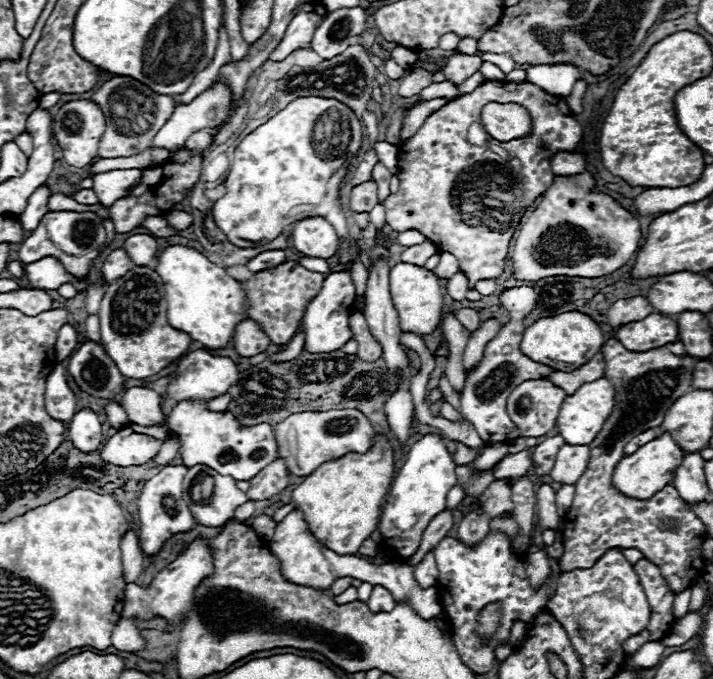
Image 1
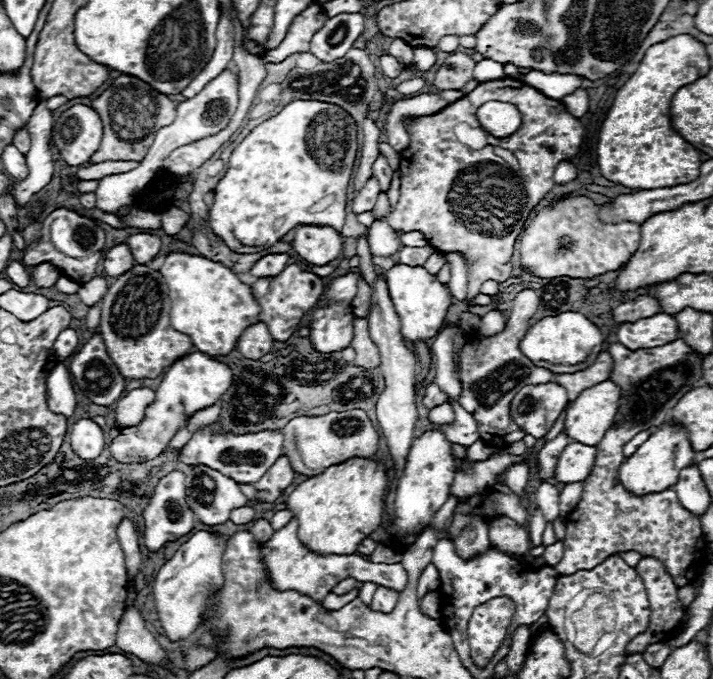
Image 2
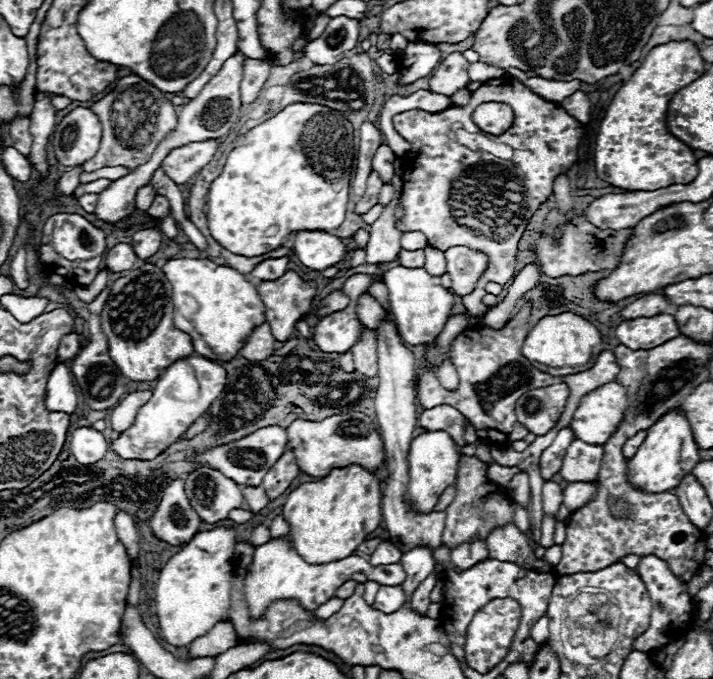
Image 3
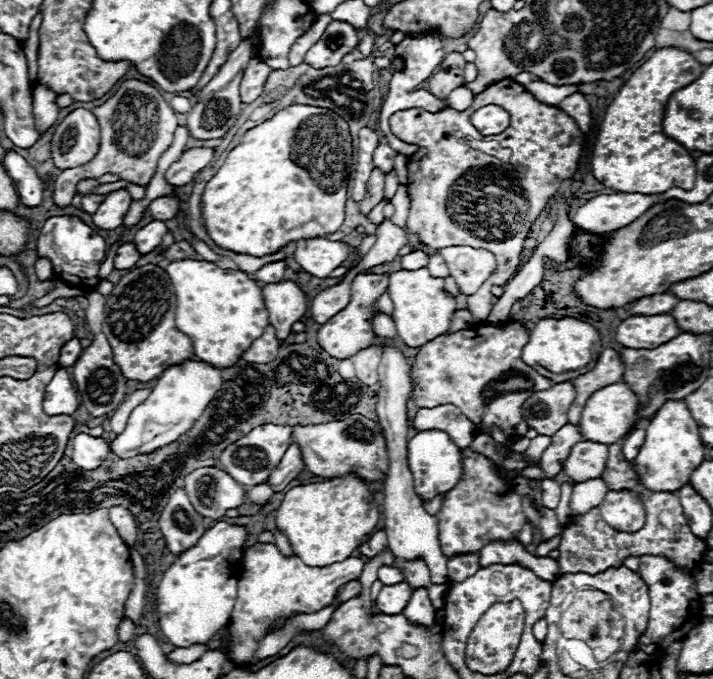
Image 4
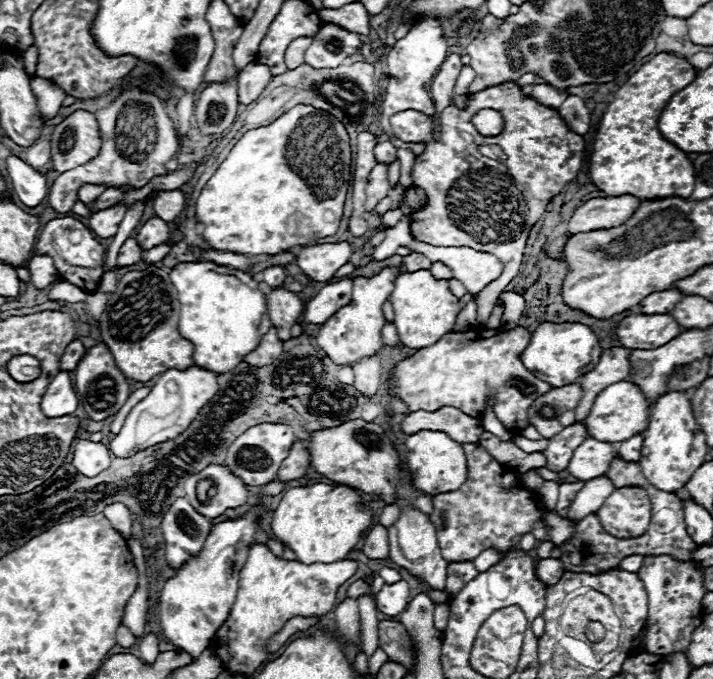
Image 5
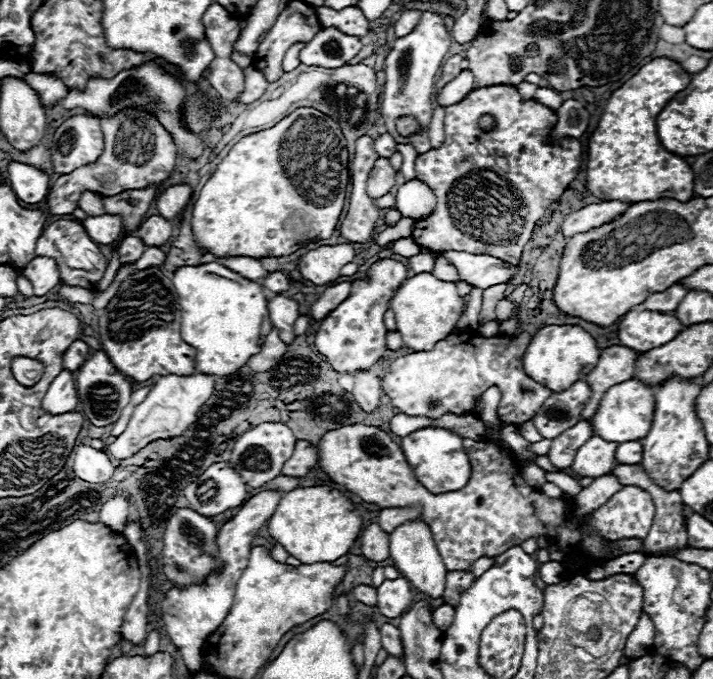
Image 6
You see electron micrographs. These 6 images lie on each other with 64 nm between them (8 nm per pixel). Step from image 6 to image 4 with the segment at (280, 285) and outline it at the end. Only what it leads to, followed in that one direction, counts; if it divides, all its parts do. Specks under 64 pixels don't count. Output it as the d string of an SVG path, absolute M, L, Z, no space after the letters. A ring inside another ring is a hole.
M278 260L278 262L262 266L258 272L254 272L254 276L262 284L272 284L272 282L280 282L284 278L284 270L286 270L286 260Z

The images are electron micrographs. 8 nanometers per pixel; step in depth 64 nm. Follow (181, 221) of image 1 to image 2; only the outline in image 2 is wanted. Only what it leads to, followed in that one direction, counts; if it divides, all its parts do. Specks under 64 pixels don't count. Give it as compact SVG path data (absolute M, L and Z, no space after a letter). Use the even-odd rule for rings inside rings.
M170 206L168 210L162 212L162 228L170 230L170 236L178 234L190 220L192 220L190 214L186 214L184 210L174 208L174 206Z

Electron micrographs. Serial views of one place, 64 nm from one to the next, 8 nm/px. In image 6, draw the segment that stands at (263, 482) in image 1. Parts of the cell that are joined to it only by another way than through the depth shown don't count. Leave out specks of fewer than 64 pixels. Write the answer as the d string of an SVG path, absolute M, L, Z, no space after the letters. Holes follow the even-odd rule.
M298 440L294 446L294 454L282 466L282 474L302 478L316 466L316 460L318 460L318 454L316 454L314 446L306 440Z

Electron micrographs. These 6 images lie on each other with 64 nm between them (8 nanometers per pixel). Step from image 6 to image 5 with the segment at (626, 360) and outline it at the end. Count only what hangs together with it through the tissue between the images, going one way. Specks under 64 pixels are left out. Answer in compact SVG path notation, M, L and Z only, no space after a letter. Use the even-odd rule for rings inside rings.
M626 348L604 350L600 356L600 362L594 366L594 370L590 370L578 378L578 384L582 384L584 394L582 394L582 400L578 402L578 408L574 410L576 422L582 422L588 416L598 392L602 392L610 384L626 380L628 372L630 372L630 360L628 360Z

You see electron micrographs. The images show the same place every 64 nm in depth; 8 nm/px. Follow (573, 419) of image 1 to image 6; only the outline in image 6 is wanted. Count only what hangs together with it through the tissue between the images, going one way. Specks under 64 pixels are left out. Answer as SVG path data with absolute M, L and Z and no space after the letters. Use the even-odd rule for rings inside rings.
M626 380L622 384L614 384L608 388L600 400L600 406L596 414L590 418L592 430L596 436L610 440L610 442L630 442L630 440L642 440L652 426L654 418L654 388L642 384L640 380Z

